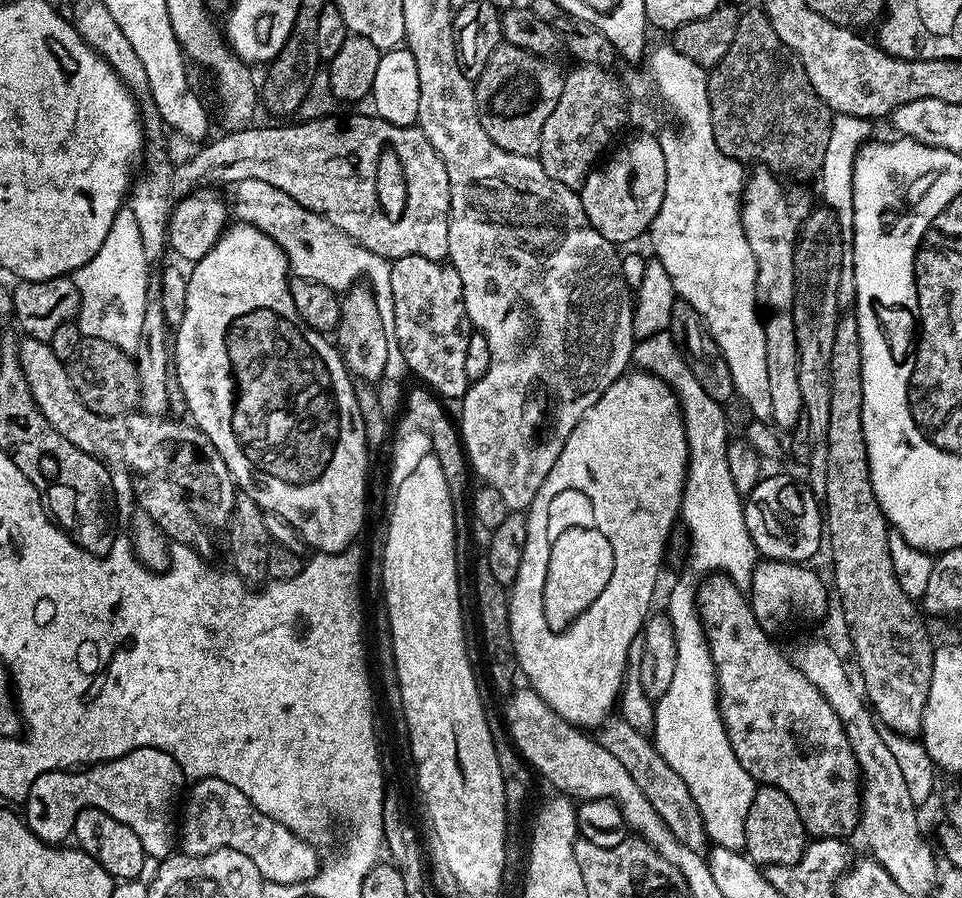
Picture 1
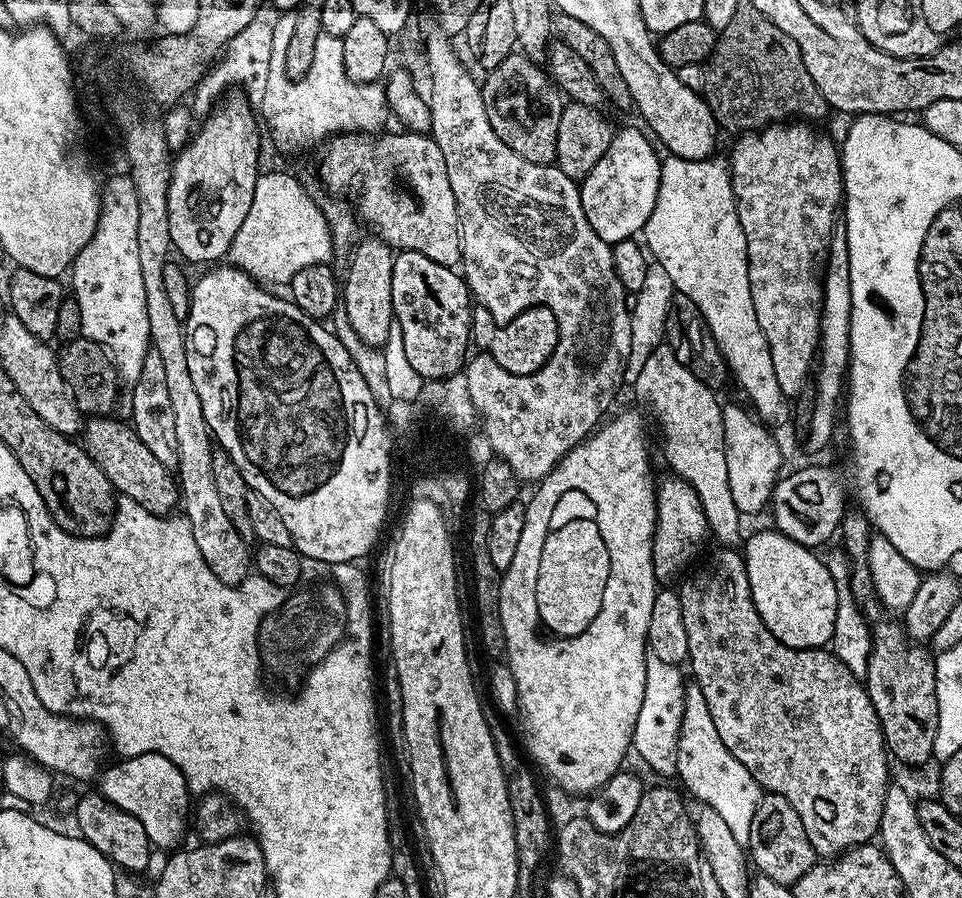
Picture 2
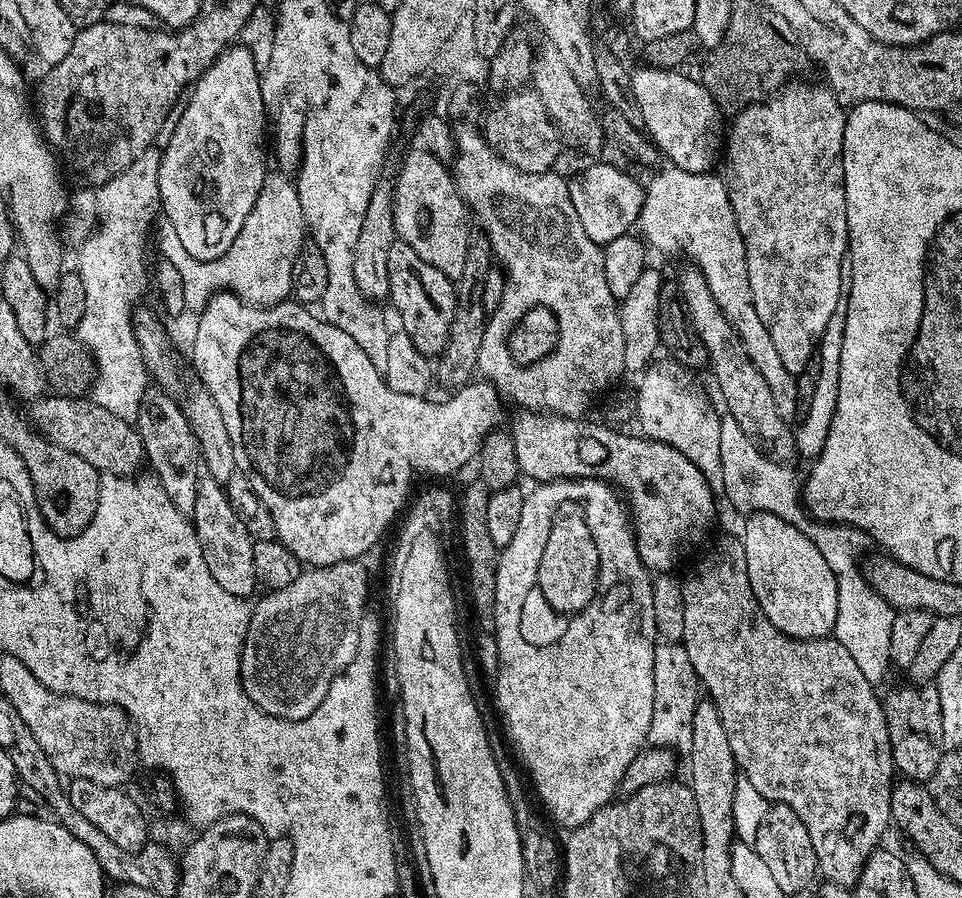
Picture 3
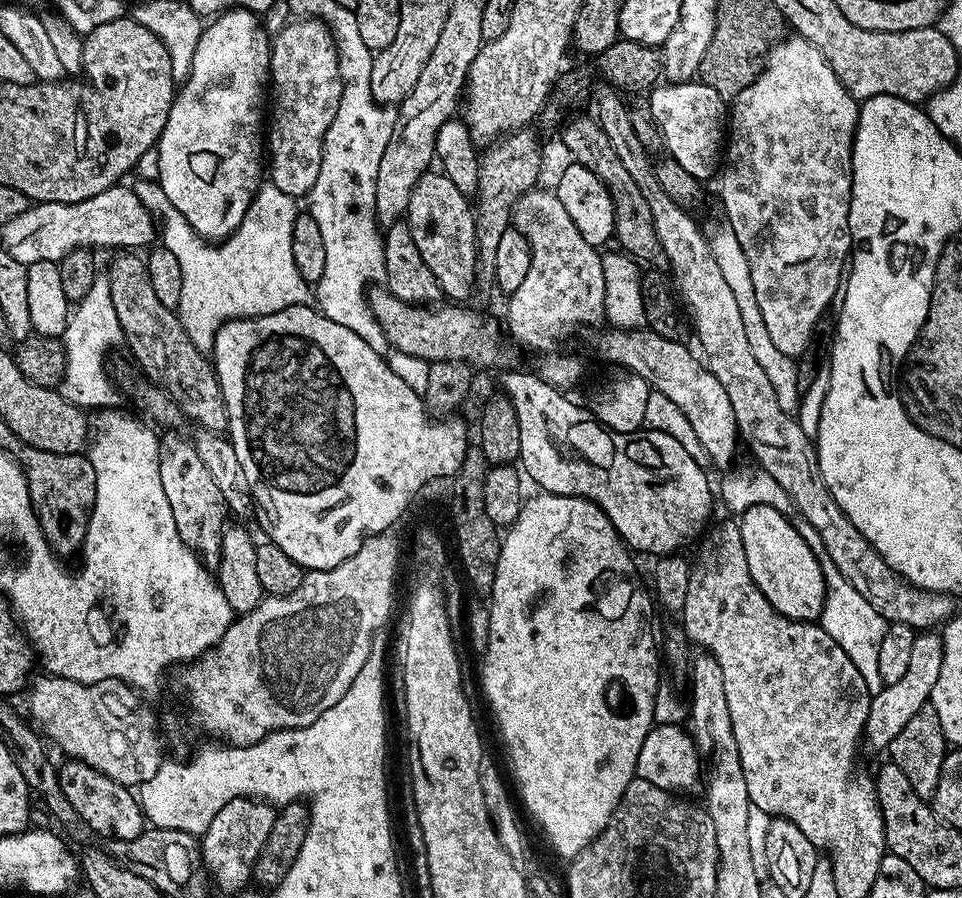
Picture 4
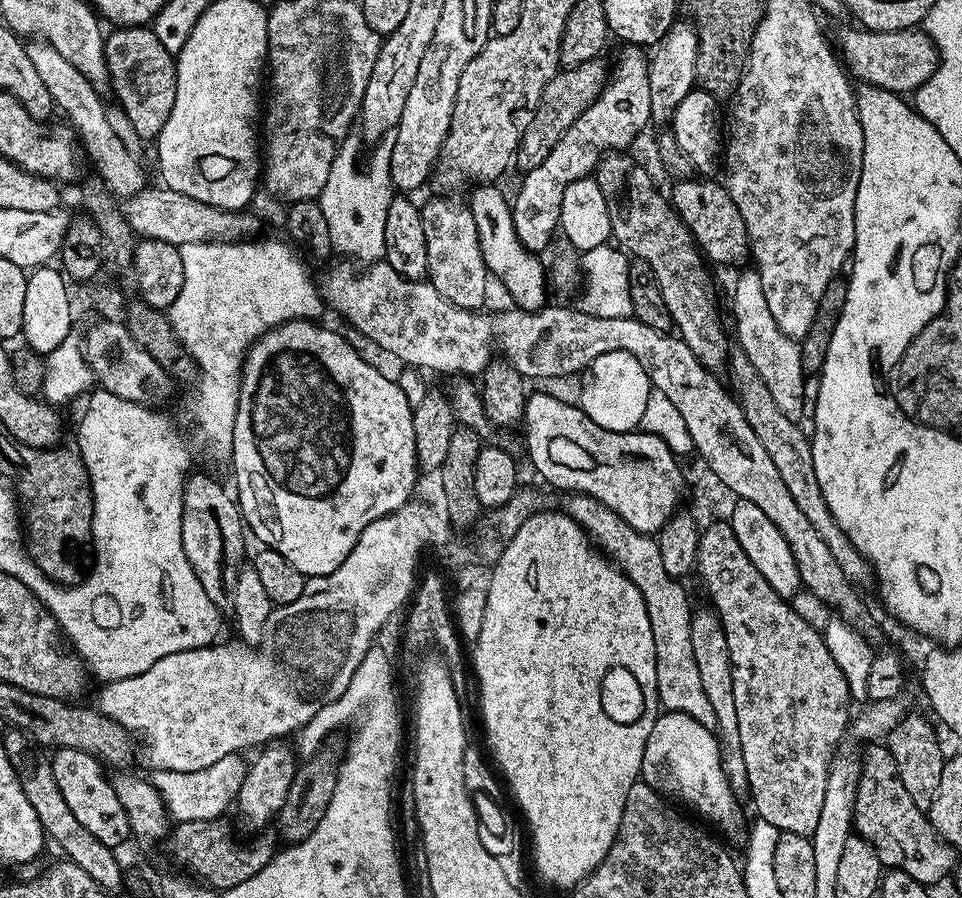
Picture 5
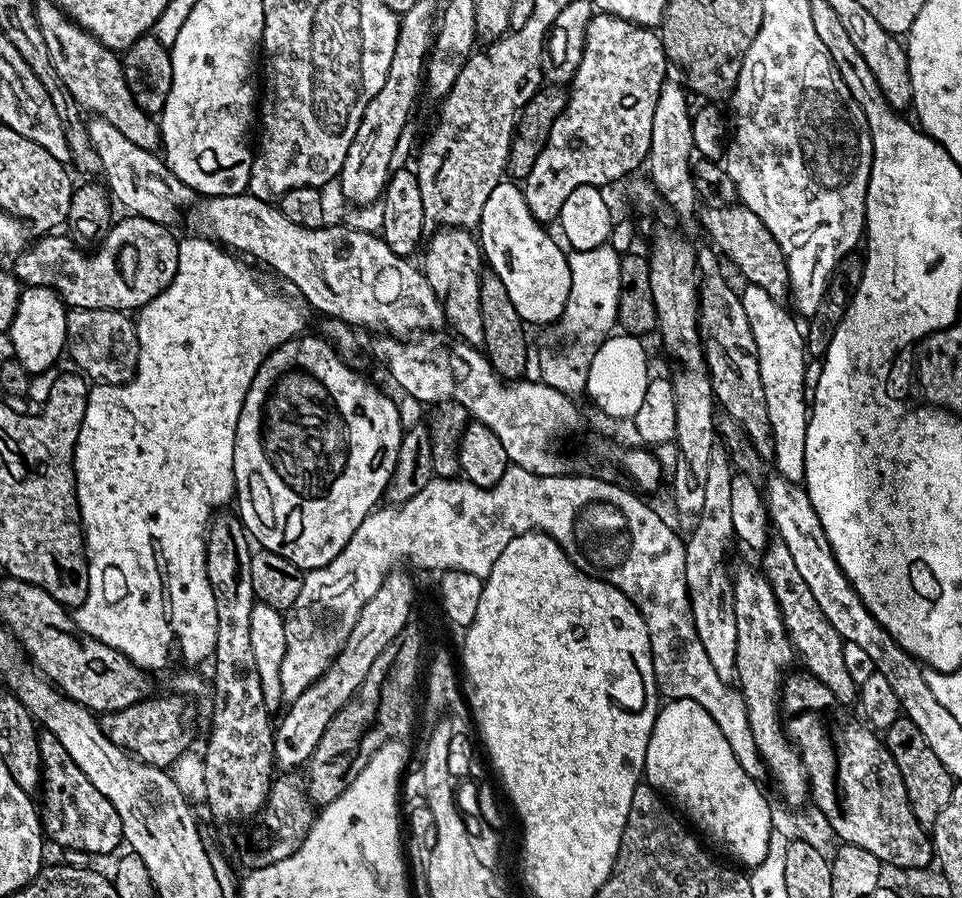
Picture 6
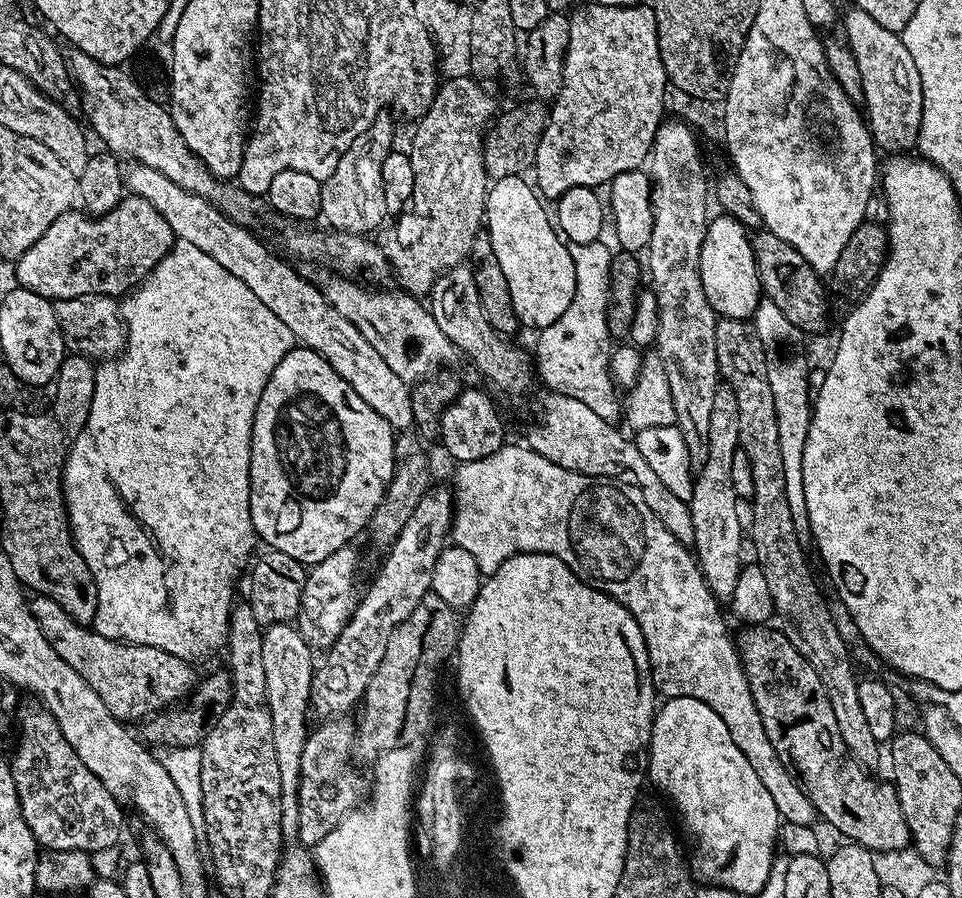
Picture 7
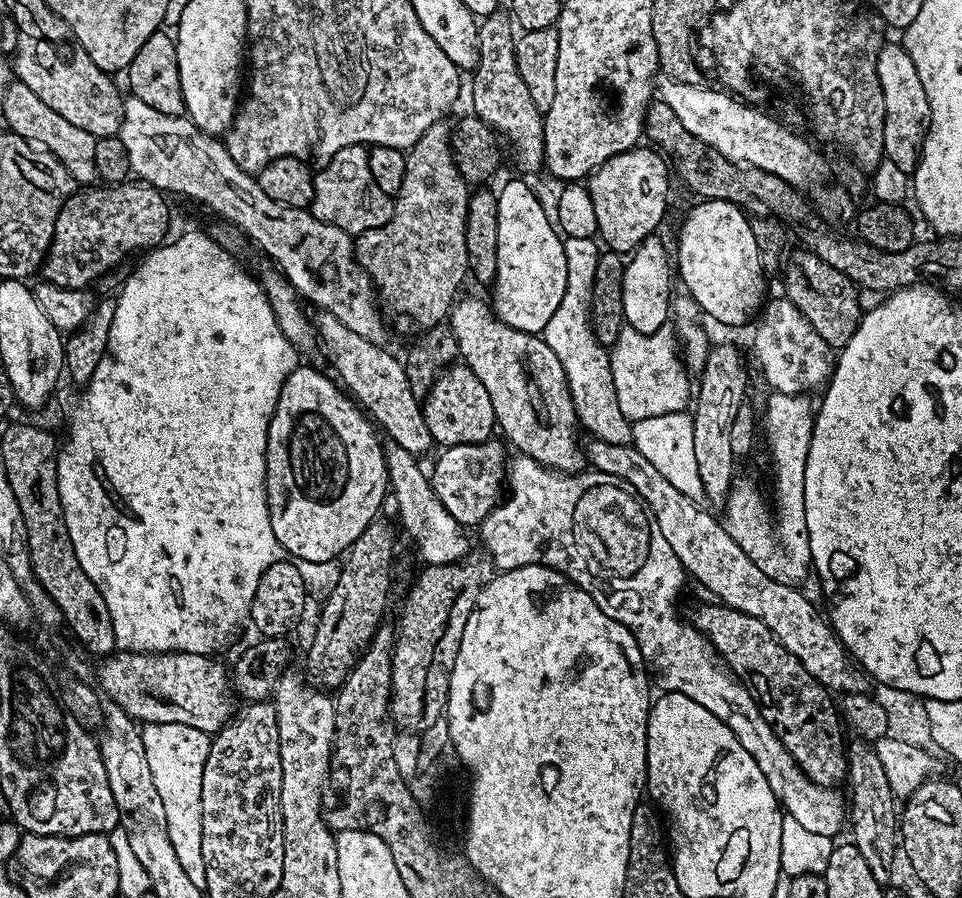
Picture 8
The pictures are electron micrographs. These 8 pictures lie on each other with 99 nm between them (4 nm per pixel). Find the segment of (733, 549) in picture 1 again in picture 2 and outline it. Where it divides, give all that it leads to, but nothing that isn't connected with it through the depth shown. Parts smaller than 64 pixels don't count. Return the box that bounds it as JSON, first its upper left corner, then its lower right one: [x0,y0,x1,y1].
[634,342,742,545]

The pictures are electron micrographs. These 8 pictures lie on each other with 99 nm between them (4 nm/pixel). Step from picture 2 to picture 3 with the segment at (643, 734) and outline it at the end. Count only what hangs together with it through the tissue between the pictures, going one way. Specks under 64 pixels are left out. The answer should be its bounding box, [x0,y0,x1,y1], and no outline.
[646,642,700,755]

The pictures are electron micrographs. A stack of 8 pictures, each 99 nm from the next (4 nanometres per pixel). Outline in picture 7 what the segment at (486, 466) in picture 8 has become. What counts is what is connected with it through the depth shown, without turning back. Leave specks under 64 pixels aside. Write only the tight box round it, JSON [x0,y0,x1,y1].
[310,486,455,718]

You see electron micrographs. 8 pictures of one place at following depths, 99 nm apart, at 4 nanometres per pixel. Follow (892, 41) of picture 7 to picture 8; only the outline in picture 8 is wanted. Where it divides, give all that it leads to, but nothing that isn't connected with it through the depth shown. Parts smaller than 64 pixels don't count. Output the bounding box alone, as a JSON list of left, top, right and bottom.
[878,43,930,174]

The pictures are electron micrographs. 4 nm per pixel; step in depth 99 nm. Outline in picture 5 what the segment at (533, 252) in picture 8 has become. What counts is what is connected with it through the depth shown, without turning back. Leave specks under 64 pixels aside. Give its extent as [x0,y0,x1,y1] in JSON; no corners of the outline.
[470,182,550,312]

